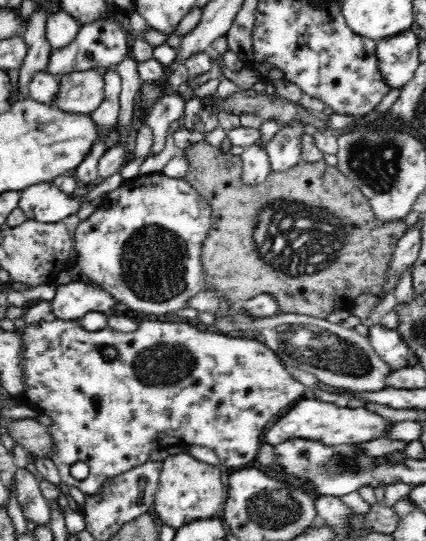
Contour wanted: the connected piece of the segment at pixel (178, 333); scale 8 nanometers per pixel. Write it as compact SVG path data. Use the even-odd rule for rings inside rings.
M143 317L137 320L137 325L135 331L127 333L113 330L110 327L100 331L86 331L77 320L64 321L55 318L54 321L38 321L37 323L28 324L25 330L20 333L20 338L25 344L25 363L22 364L22 376L24 376L24 384L26 384L21 396L25 399L28 407L34 409L37 413L46 414L52 419L52 423L48 426L48 432L52 436L52 442L56 444L56 449L50 455L50 459L56 464L65 488L74 486L86 496L99 495L108 479L114 479L118 475L146 463L152 451L166 449L175 445L204 445L204 447L209 447L215 451L219 457L220 466L235 469L247 467L250 462L254 461L262 444L263 433L267 429L266 423L276 413L286 409L290 403L296 403L302 399L300 395L304 397L308 395L309 389L292 378L292 375L286 370L286 365L274 354L274 351L258 340L228 337L227 334L218 332L199 331L193 325L188 325L188 323L170 323L170 321L162 321L162 318L150 319ZM108 345L112 345L116 349L118 359L112 361L112 363L106 361L100 363L100 357L102 357L100 353ZM76 461L84 461L88 465L89 474L85 479L77 480L70 474L70 467Z

